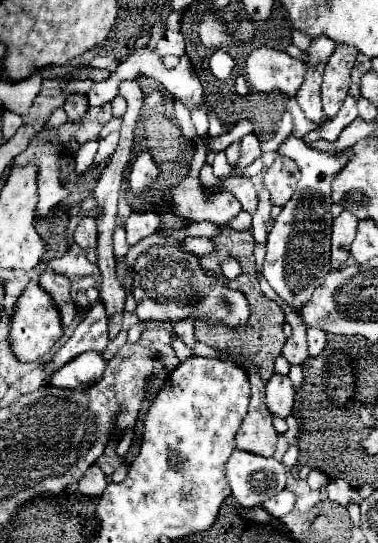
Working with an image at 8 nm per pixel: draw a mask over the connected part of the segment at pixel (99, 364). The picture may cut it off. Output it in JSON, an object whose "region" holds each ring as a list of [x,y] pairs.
{"region":[[[83,353],[57,369],[49,377],[49,385],[57,389],[85,389],[101,379],[105,365],[101,353]]]}

